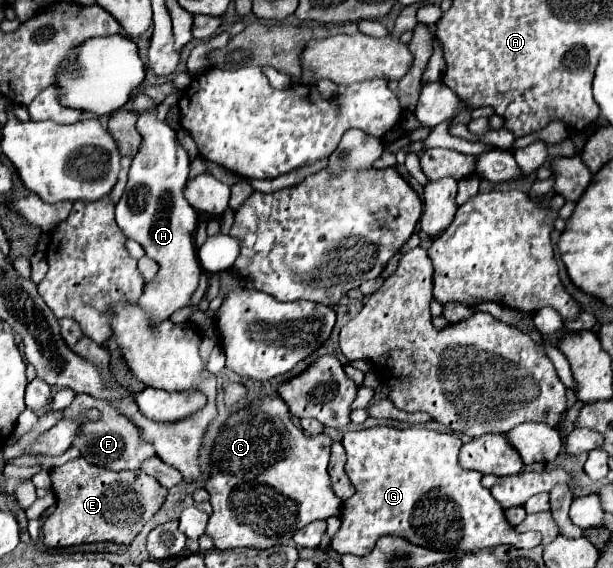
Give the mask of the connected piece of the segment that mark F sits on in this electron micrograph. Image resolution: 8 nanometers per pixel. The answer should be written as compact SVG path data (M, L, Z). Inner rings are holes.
M77 393L73 403L63 411L63 419L81 419L81 429L73 439L73 447L77 447L81 455L93 465L99 465L111 471L123 471L123 469L137 471L145 459L155 455L153 447L141 439L139 429L127 417L117 413L107 401L93 401L93 397L85 397L85 393ZM87 409L97 409L101 417L97 421L89 421L85 417Z

